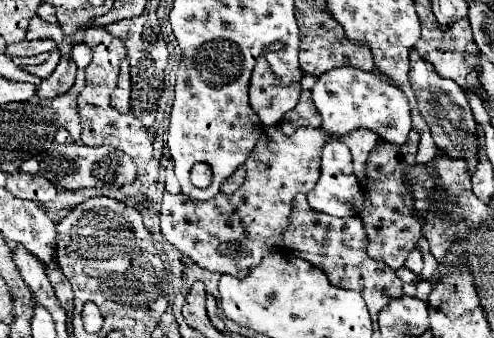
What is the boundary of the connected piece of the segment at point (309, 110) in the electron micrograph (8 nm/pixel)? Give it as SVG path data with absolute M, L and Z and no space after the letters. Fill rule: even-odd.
M303 74L303 78L301 78L301 98L299 98L299 102L297 102L297 106L291 110L291 112L287 112L285 116L283 116L283 120L279 122L279 128L289 136L289 134L293 134L297 128L301 128L301 126L321 126L321 114L317 112L317 108L315 108L315 104L313 104L313 100L311 100L311 88L315 86L315 82L317 82L317 76L307 76L307 74Z

